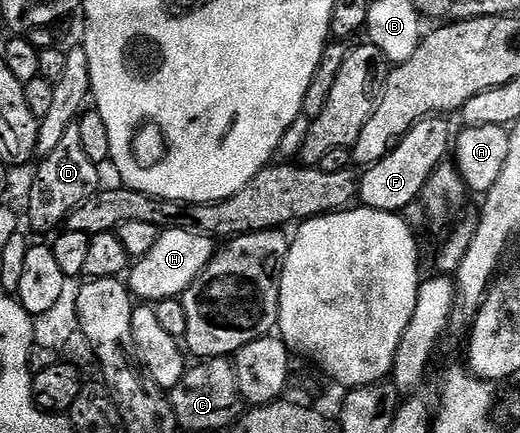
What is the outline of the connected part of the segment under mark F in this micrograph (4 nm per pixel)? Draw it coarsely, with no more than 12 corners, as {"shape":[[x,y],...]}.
{"shape":[[448,118],[419,122],[357,184],[360,206],[404,212],[450,154]]}

